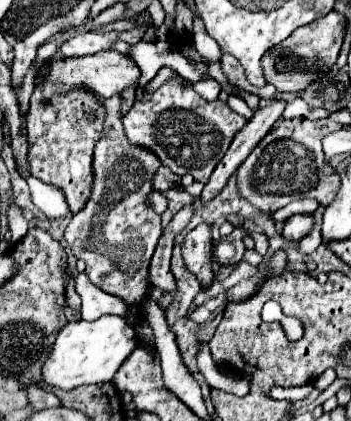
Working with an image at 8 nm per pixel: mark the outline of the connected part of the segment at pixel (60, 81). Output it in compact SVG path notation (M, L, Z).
M100 51L96 55L86 55L86 57L58 57L54 55L50 59L50 71L48 77L44 81L44 91L42 95L48 99L56 93L66 93L74 87L84 87L94 91L100 97L112 97L112 95L120 95L126 87L138 87L138 79L140 79L140 67L136 65L136 61L124 53L118 51Z

